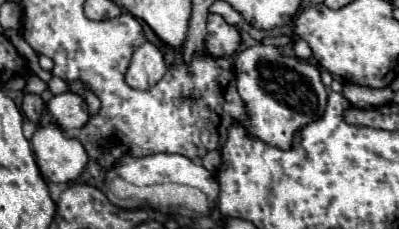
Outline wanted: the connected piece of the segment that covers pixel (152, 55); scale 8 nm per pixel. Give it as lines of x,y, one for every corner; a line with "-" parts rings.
144,42
140,48
136,48
132,56
132,62
126,72
126,82
134,90
148,90
158,84
164,74
166,64
162,52
154,44

